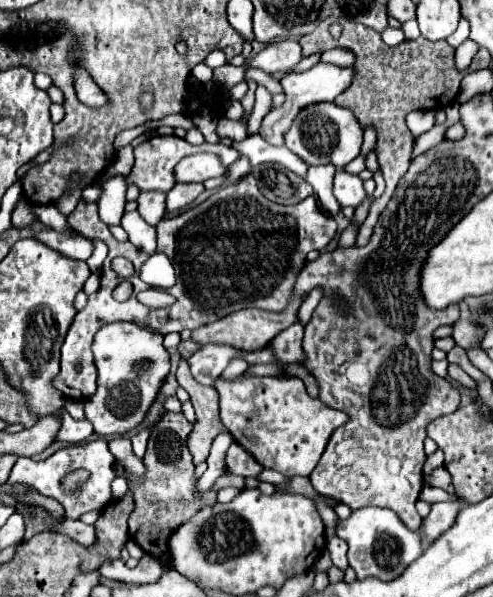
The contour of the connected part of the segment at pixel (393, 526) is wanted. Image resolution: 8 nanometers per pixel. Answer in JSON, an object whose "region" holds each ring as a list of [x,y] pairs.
{"region":[[[363,507],[353,511],[349,519],[339,521],[337,535],[349,545],[349,565],[355,569],[357,579],[365,579],[365,577],[379,577],[381,581],[397,579],[423,553],[423,543],[419,541],[419,533],[407,529],[407,525],[399,521],[399,515],[395,511],[383,509],[383,507]]]}

